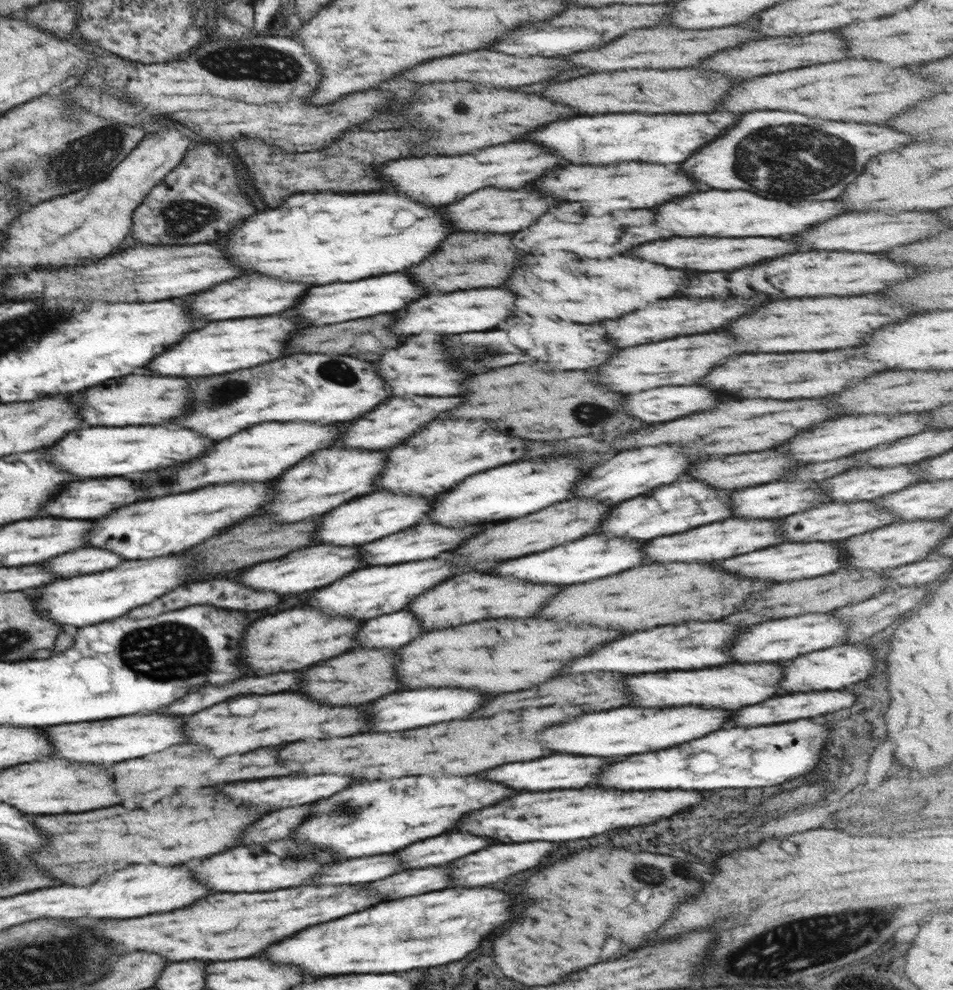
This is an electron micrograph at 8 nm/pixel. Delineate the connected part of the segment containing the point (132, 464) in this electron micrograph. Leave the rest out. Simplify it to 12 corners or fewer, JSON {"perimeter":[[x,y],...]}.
{"perimeter":[[83,426],[50,446],[104,478],[176,466],[210,442],[184,428]]}

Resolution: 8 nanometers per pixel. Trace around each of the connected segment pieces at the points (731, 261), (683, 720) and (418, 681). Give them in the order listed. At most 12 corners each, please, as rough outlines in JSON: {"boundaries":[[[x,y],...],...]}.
{"boundaries":[[[668,238],[628,254],[702,272],[800,252],[778,238]],[[618,708],[552,726],[558,754],[630,756],[728,724],[718,708]],[[484,620],[396,650],[404,690],[516,692],[620,638]]]}

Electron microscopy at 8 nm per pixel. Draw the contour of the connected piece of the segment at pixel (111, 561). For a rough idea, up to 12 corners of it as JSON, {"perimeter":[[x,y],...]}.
{"perimeter":[[80,548],[40,562],[56,576],[68,578],[110,570],[118,554]]}

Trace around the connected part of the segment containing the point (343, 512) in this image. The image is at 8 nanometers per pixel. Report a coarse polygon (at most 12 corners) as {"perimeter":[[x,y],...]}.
{"perimeter":[[368,494],[324,514],[316,544],[354,546],[426,518],[432,500]]}

